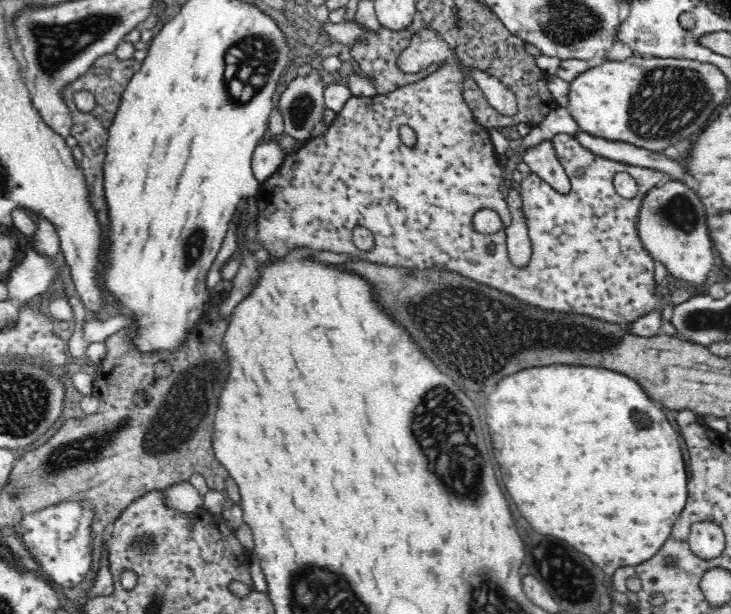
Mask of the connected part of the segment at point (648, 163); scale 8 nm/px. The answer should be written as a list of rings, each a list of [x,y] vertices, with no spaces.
[[[576,131],[573,137],[578,141],[578,144],[582,145],[582,148],[616,163],[654,168],[664,173],[667,172],[675,178],[686,178],[686,173],[682,170],[684,165],[680,166],[680,164],[669,160],[666,156],[658,154],[657,151],[638,148],[625,142],[604,140],[580,131]]]

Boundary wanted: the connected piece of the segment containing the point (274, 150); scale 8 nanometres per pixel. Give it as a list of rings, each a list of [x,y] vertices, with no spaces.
[[[276,139],[258,143],[251,160],[254,178],[262,185],[282,166],[287,156],[286,150]]]

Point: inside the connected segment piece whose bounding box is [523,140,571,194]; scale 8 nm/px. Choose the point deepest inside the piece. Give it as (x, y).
(542, 161)

